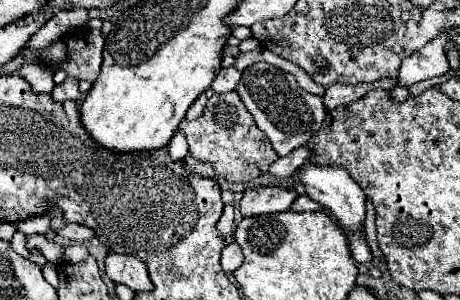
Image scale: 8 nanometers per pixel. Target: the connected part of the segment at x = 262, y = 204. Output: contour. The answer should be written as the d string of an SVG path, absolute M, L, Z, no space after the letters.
M254 187L246 189L240 199L242 215L262 215L262 213L280 213L288 211L292 201L298 197L294 189L286 187Z

